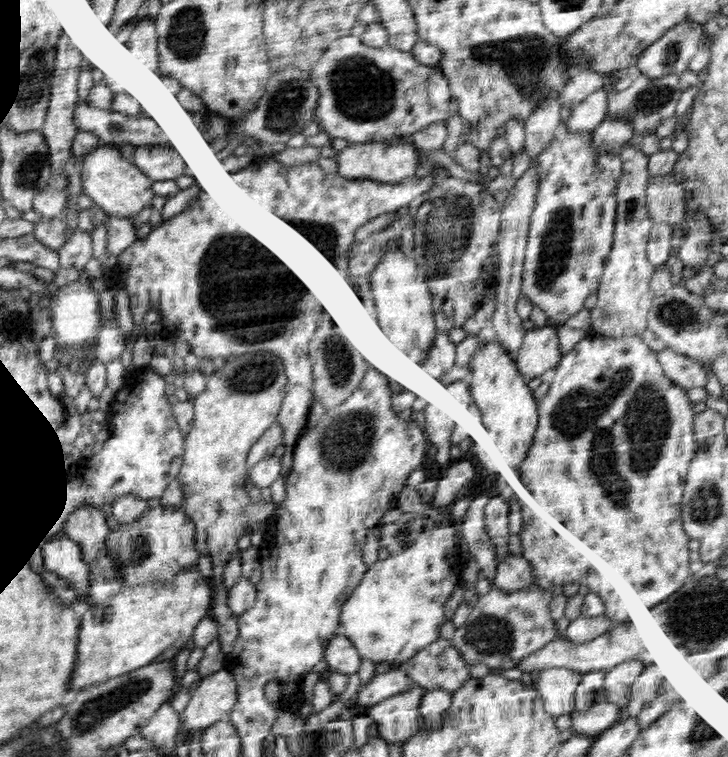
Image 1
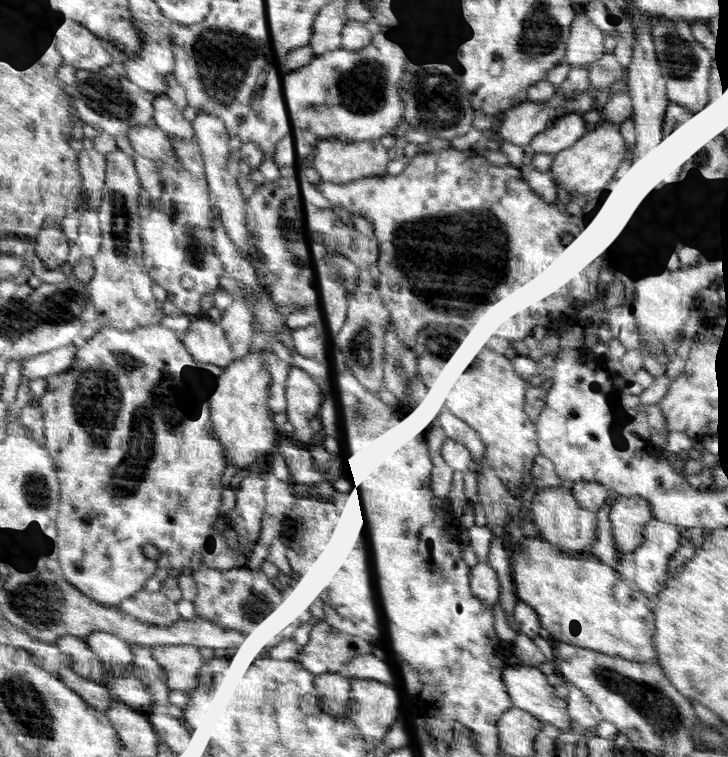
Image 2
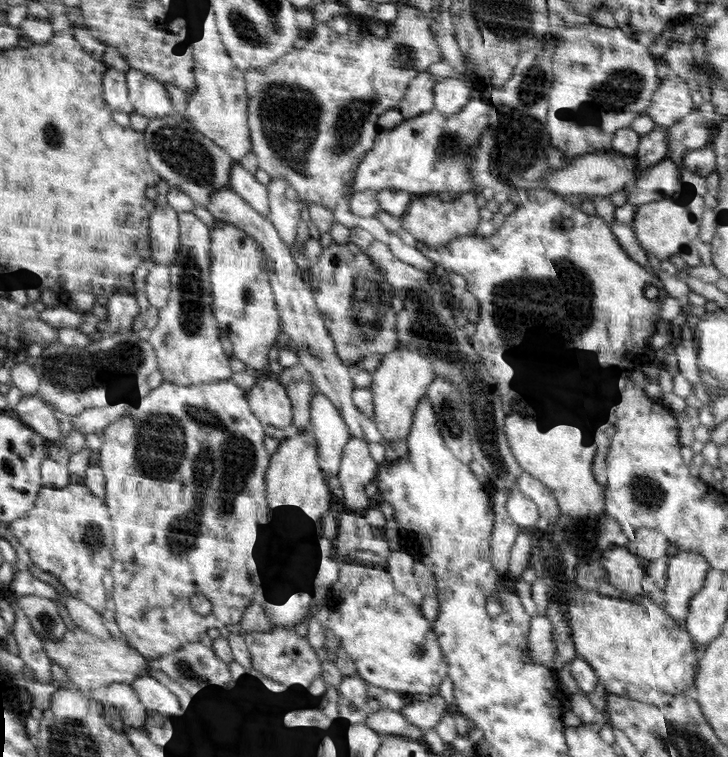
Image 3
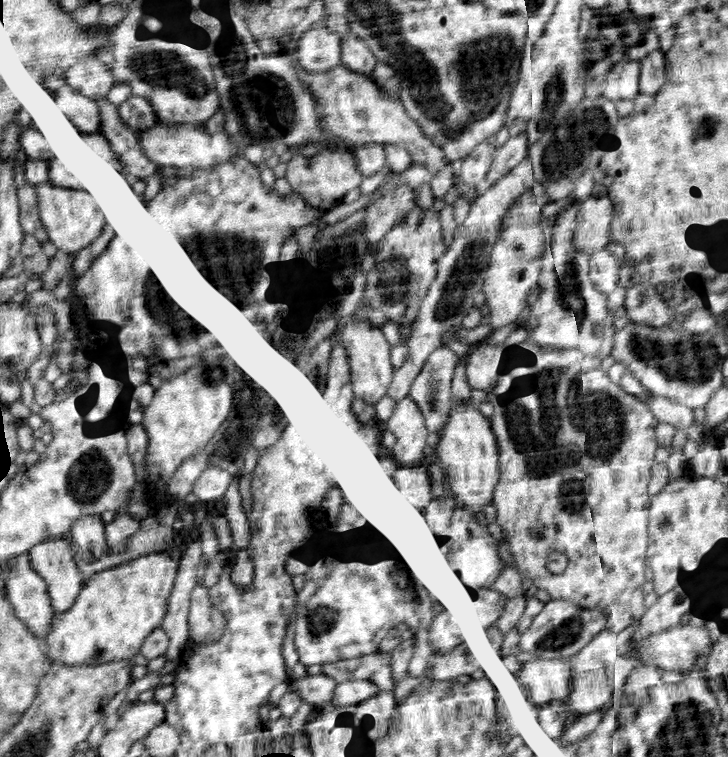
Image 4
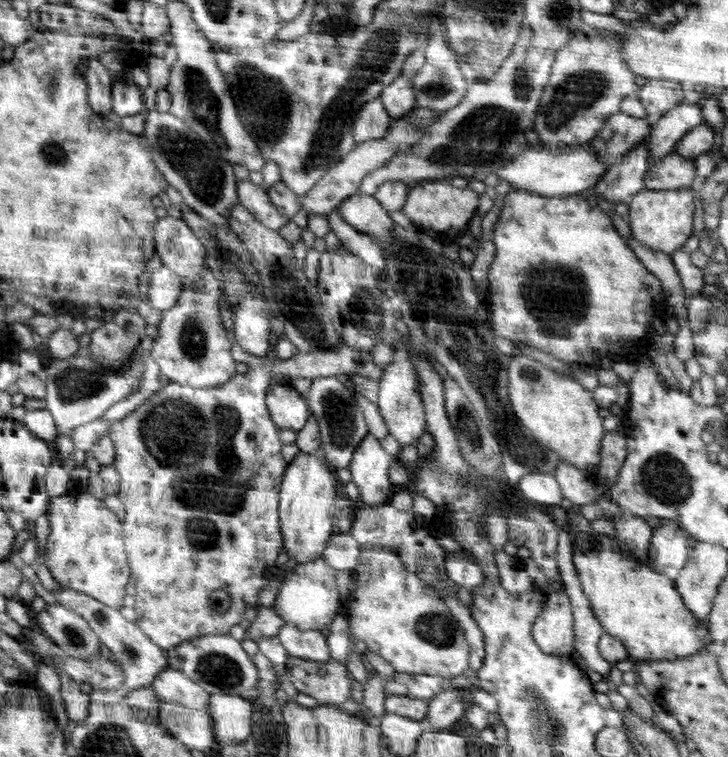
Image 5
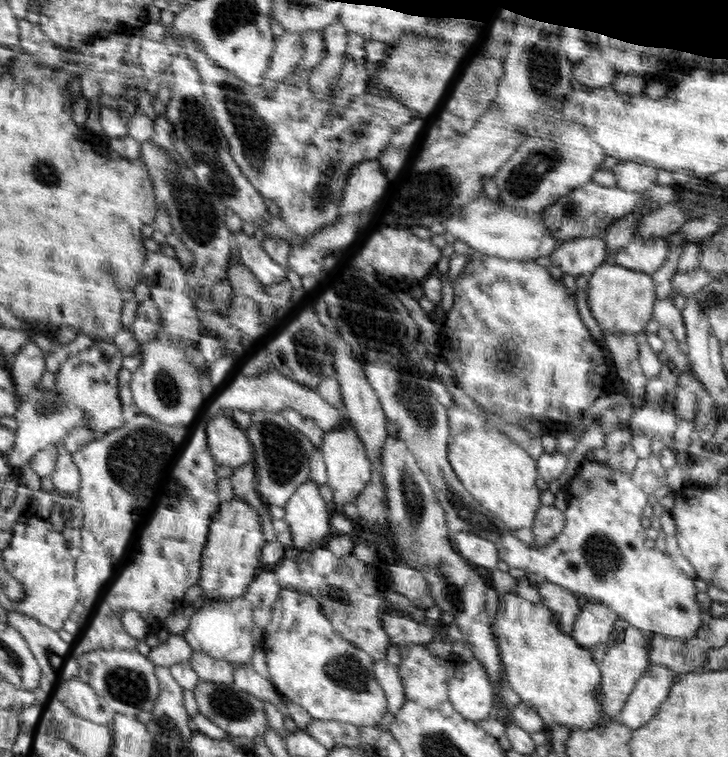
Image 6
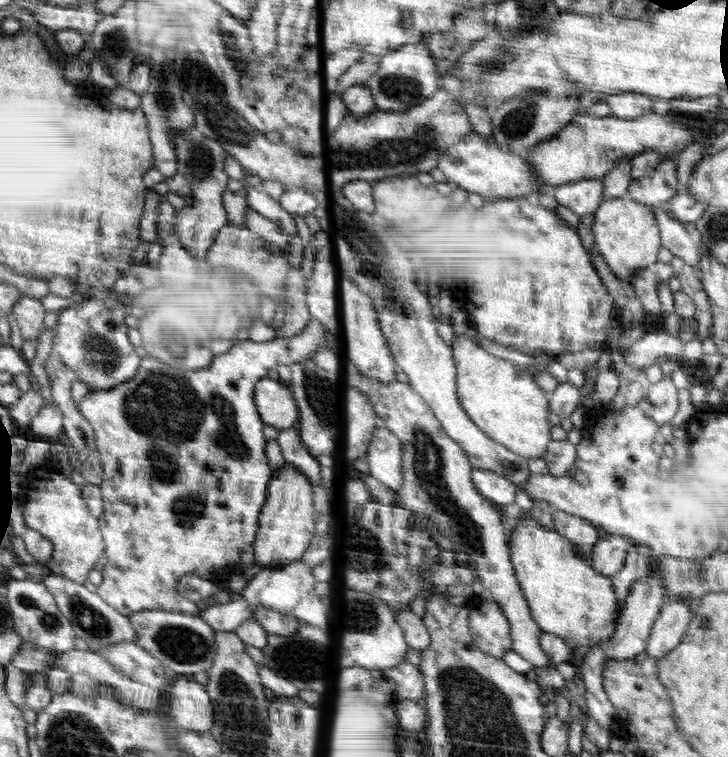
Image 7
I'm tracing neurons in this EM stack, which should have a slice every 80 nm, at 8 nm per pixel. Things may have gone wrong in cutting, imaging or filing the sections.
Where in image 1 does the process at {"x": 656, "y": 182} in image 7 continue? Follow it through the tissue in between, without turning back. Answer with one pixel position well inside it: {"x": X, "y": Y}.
{"x": 157, "y": 162}

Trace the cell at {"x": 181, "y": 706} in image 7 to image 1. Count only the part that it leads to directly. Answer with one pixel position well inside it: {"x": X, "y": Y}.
{"x": 556, "y": 686}

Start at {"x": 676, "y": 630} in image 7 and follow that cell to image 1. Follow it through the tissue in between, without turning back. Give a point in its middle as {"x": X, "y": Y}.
{"x": 60, "y": 556}

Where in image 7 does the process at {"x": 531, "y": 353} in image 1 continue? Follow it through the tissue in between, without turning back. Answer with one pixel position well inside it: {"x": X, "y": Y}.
{"x": 276, "y": 404}

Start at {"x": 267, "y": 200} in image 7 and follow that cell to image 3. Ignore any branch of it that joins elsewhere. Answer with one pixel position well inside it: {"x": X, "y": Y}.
{"x": 245, "y": 184}

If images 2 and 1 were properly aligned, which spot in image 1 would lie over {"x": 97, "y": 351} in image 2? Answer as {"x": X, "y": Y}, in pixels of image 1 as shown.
{"x": 647, "y": 362}

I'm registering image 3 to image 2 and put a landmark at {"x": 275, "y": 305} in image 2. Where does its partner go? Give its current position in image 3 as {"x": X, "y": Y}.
{"x": 338, "y": 364}

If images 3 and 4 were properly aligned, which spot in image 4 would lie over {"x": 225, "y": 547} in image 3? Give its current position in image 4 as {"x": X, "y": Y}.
{"x": 532, "y": 506}

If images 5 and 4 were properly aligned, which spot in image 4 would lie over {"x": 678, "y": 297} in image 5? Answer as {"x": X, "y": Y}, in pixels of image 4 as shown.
{"x": 62, "y": 302}

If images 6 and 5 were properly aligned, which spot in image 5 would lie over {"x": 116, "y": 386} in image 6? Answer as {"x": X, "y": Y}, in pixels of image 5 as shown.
{"x": 143, "y": 356}

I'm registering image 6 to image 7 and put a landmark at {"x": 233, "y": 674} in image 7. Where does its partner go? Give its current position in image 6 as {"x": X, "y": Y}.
{"x": 167, "y": 715}

